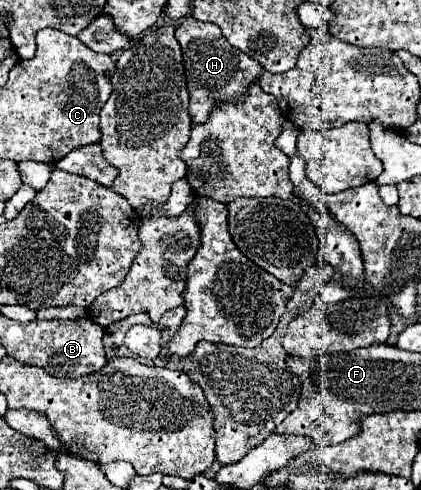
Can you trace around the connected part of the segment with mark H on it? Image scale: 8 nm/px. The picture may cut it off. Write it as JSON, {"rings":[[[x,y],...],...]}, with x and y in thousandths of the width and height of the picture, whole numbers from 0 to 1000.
{"rings":[[[444,33],[416,61],[416,78],[435,102],[435,131],[439,131],[439,159],[444,180],[454,192],[449,233],[463,253],[492,245],[501,220],[515,208],[558,208],[577,196],[577,180],[587,180],[601,159],[615,159],[625,139],[615,127],[577,110],[572,102],[553,98],[525,69],[511,49],[473,45],[458,33]]]}

